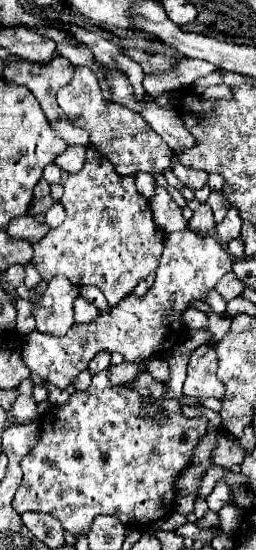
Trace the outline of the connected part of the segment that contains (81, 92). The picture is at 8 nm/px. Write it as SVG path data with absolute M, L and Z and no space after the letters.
M75 67L71 83L57 91L57 103L71 125L89 133L89 145L101 157L111 161L119 175L137 175L139 171L155 175L165 173L171 167L173 151L167 147L167 143L163 143L163 139L159 139L159 135L147 127L141 115L135 115L135 111L123 105L107 101L95 73L89 67Z

